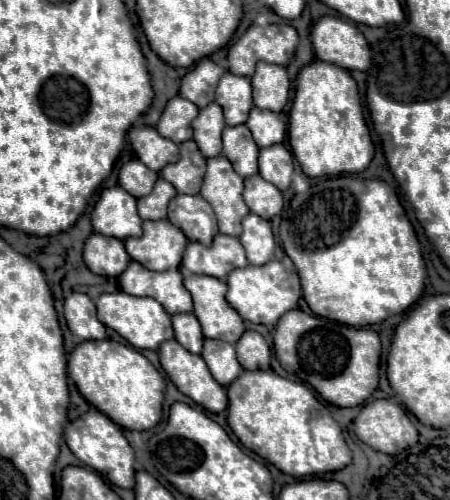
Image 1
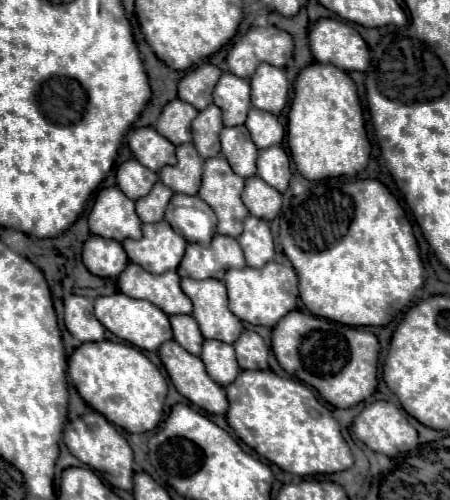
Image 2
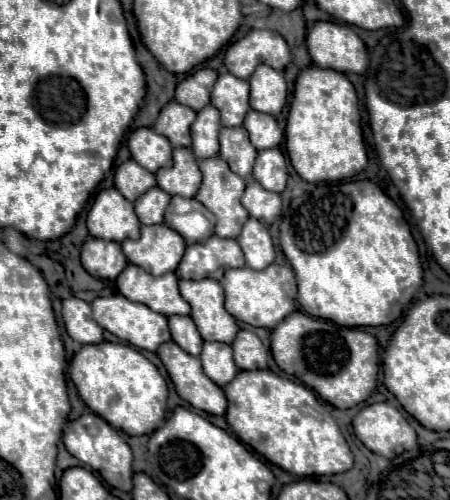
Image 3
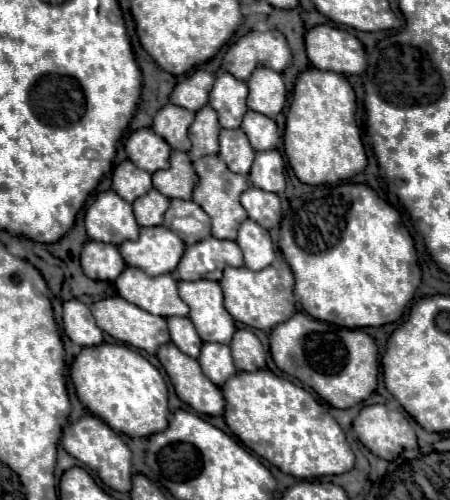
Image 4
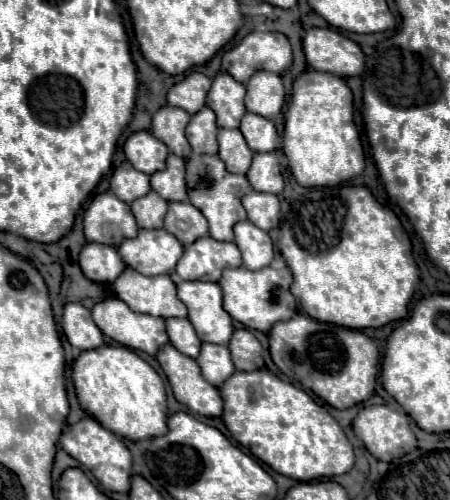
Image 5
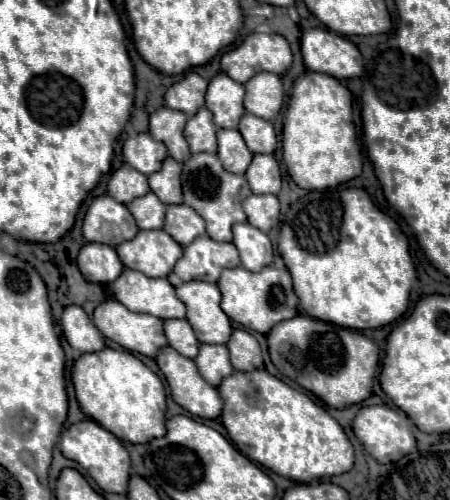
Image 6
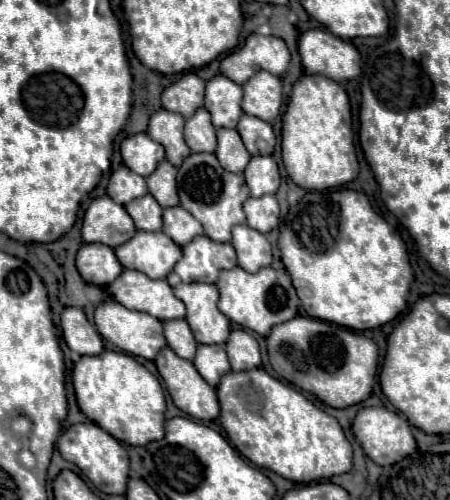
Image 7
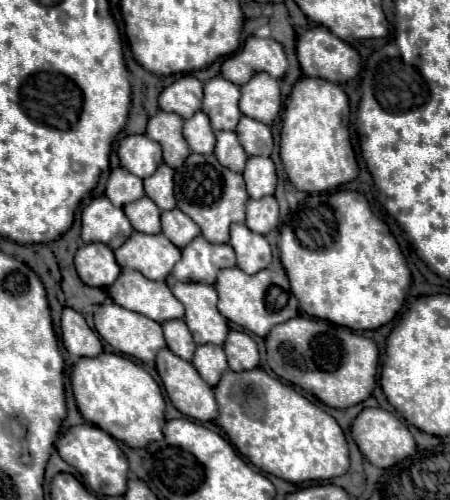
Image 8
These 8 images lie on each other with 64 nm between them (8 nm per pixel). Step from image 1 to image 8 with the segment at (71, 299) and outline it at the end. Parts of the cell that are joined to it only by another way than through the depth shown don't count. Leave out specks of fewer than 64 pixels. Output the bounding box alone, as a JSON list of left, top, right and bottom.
[62,308,102,356]

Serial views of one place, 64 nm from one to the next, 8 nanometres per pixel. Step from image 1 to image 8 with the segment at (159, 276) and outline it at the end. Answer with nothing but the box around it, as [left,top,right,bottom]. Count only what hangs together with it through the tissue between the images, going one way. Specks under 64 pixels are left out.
[108,270,184,322]

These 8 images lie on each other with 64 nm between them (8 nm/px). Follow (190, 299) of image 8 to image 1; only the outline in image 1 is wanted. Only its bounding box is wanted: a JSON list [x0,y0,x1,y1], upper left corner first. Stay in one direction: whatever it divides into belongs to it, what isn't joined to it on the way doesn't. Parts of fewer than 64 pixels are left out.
[184,276,246,344]

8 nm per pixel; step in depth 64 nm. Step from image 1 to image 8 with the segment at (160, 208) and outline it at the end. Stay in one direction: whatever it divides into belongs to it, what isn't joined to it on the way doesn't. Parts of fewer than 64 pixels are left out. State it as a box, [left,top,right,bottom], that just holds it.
[124,196,160,234]

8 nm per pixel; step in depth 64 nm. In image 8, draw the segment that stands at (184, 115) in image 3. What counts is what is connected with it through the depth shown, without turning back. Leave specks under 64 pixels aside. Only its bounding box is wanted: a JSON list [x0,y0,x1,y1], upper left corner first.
[146,110,190,170]

